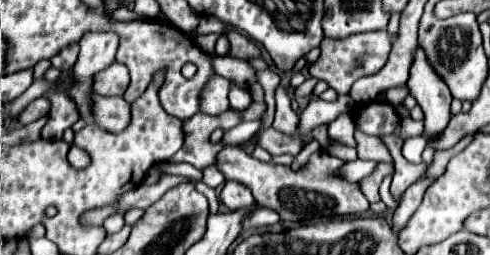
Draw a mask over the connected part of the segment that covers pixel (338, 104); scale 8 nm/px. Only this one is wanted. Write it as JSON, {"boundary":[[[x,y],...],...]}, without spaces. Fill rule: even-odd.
{"boundary":[[[339,95],[333,103],[327,103],[323,99],[311,101],[307,105],[307,109],[299,115],[301,117],[301,137],[309,137],[309,131],[321,123],[331,123],[333,119],[337,119],[341,113],[349,111],[349,95]]]}

